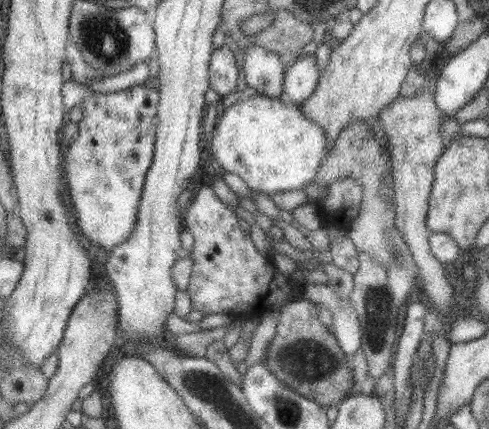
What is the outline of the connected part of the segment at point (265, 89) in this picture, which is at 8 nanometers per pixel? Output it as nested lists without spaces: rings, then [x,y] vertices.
[[[255,45],[247,47],[241,58],[247,87],[251,87],[256,94],[279,99],[286,69],[281,59]]]

